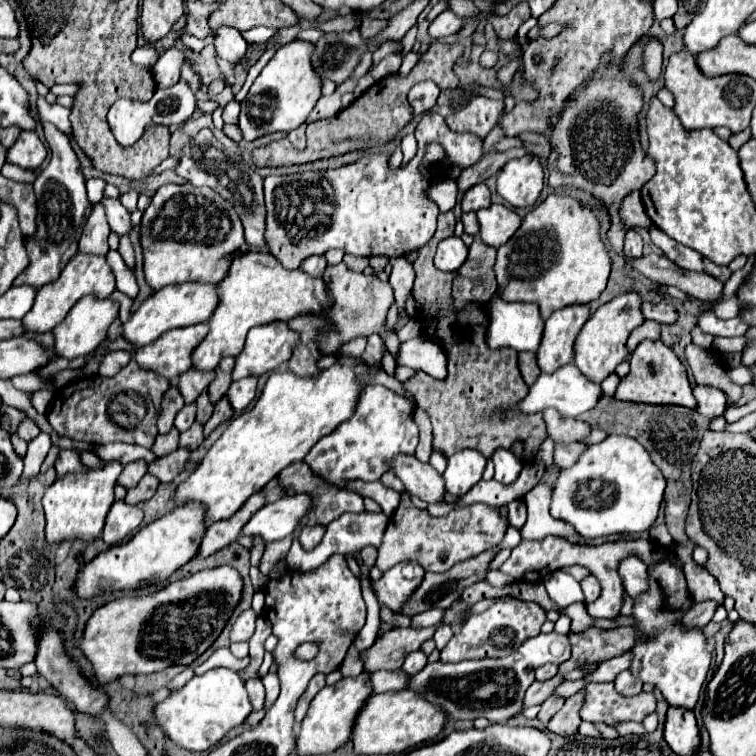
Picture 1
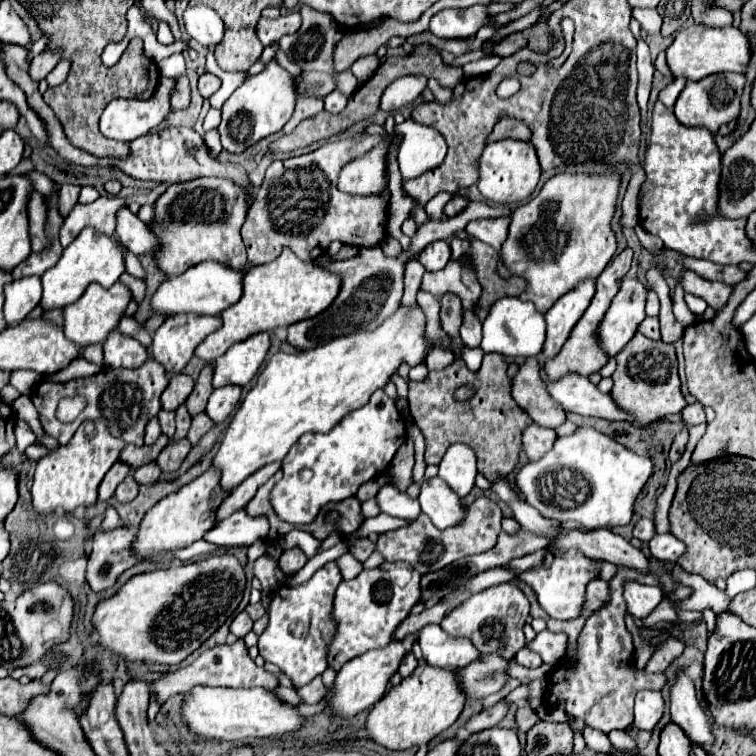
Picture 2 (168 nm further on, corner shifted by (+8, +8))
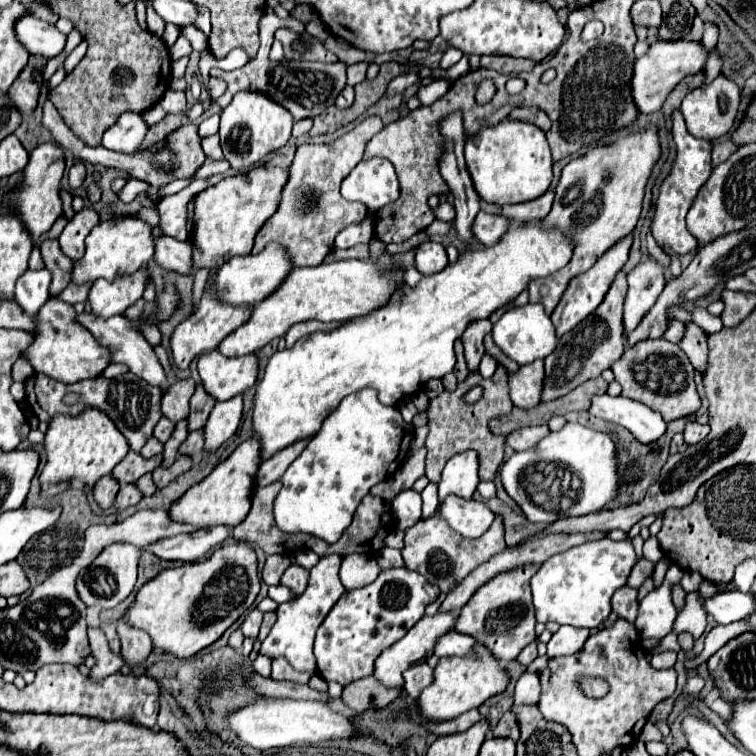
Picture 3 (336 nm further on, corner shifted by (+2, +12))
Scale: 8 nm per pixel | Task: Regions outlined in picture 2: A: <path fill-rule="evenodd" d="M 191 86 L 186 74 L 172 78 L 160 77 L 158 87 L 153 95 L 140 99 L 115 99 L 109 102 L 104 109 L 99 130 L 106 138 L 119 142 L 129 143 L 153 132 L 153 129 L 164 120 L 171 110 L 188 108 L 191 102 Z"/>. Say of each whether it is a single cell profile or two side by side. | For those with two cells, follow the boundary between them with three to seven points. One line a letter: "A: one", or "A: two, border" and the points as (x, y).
A: two, border (174, 79), (175, 84), (169, 94), (169, 106), (171, 109)

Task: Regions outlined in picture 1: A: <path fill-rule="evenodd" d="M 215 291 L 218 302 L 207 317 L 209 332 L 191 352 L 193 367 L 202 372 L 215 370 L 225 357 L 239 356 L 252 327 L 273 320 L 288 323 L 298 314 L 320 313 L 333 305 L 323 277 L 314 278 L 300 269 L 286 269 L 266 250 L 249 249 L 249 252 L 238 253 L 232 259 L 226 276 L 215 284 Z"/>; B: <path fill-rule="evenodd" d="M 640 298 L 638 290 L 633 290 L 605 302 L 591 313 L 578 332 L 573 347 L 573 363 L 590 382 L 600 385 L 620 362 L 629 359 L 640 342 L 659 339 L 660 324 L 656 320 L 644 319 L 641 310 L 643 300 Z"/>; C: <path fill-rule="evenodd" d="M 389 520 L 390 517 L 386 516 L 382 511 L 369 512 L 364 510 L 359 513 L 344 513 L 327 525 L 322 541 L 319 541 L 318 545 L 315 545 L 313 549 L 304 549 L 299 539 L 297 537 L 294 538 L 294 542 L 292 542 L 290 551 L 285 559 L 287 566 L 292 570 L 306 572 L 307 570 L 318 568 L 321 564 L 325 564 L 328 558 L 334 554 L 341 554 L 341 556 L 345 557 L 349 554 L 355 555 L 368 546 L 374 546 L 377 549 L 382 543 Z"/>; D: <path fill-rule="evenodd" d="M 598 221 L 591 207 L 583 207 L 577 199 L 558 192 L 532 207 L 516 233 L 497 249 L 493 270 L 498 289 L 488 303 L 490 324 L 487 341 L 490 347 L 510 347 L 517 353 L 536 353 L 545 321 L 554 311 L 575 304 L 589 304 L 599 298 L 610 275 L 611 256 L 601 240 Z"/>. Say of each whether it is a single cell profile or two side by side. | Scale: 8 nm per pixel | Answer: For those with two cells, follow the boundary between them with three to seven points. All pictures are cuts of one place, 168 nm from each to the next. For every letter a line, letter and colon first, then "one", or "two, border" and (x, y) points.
A: one
B: two, border (644, 319), (625, 340), (625, 348), (629, 354)
C: one
D: two, border (496, 296), (505, 301), (534, 302), (544, 321)

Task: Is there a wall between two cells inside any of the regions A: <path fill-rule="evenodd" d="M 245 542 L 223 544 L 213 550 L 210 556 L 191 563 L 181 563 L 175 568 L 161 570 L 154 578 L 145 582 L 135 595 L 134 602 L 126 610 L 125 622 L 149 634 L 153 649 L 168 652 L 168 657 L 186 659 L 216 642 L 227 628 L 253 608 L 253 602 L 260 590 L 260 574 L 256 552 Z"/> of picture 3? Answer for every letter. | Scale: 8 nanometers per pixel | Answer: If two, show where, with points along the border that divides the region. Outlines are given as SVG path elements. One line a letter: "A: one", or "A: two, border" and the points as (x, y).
A: one

